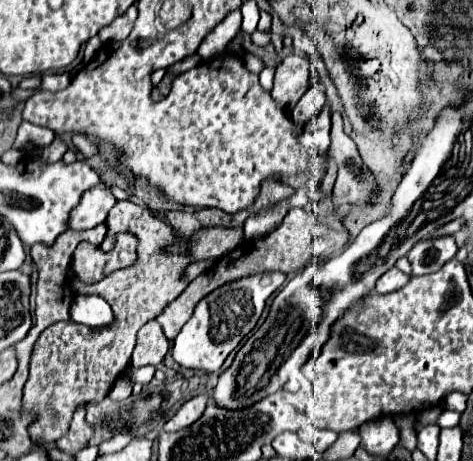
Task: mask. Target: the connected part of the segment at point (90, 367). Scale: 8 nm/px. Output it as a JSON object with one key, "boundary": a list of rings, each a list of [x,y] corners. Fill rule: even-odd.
{"boundary":[[[118,201],[108,213],[106,225],[108,233],[132,231],[136,237],[140,237],[138,263],[114,271],[98,283],[87,285],[80,283],[78,279],[71,282],[71,289],[76,295],[102,295],[104,299],[108,299],[108,303],[112,303],[112,309],[116,311],[116,323],[102,329],[82,327],[78,323],[60,323],[48,327],[40,335],[32,351],[30,375],[24,385],[22,397],[24,411],[34,415],[34,421],[28,427],[32,441],[54,443],[68,431],[70,417],[76,407],[86,403],[98,403],[110,393],[116,377],[130,365],[138,329],[146,321],[154,319],[164,309],[164,305],[174,301],[186,289],[188,283],[182,275],[188,263],[208,257],[218,259],[224,253],[234,251],[244,241],[242,229],[212,227],[192,237],[190,255],[168,255],[164,253],[164,247],[174,241],[172,229],[164,221],[156,219],[154,211],[142,209],[132,201]]]}

